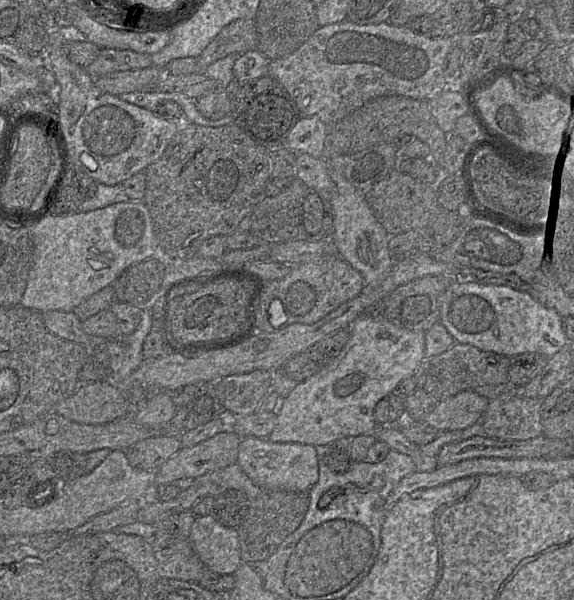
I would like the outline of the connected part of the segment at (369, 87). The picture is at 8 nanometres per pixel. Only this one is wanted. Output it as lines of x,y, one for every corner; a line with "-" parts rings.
344,20
342,22
328,24
319,27
311,37
292,54
271,60
268,67
268,76
272,77
279,84
281,84
290,98
295,102
297,113
301,117
317,116
324,124
333,124
355,110
362,107
366,102
377,97
386,96
405,96
415,100
429,101
433,97
439,95
449,87
449,80
445,76
444,62
447,54
456,45
456,38
448,37
431,37
429,35
420,35
413,32
407,26
394,26
389,22
382,22
378,24
359,25
350,21

